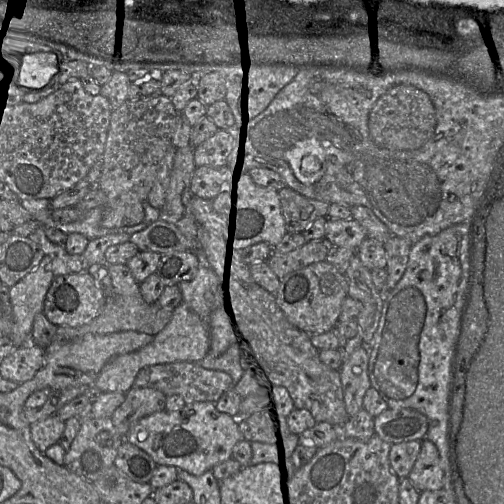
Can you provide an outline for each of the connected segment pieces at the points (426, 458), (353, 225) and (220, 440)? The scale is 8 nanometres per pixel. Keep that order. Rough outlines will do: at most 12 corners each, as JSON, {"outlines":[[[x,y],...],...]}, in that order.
{"outlines":[[[429,439],[408,477],[420,492],[442,488],[439,451]],[[327,217],[330,245],[358,249],[367,237],[353,218]],[[195,402],[138,420],[125,439],[199,476],[228,459],[235,418]]]}

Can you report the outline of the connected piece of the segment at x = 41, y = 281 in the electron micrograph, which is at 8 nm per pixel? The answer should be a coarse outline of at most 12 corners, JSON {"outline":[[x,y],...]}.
{"outline":[[55,254],[10,289],[14,348],[32,343],[56,277]]}

